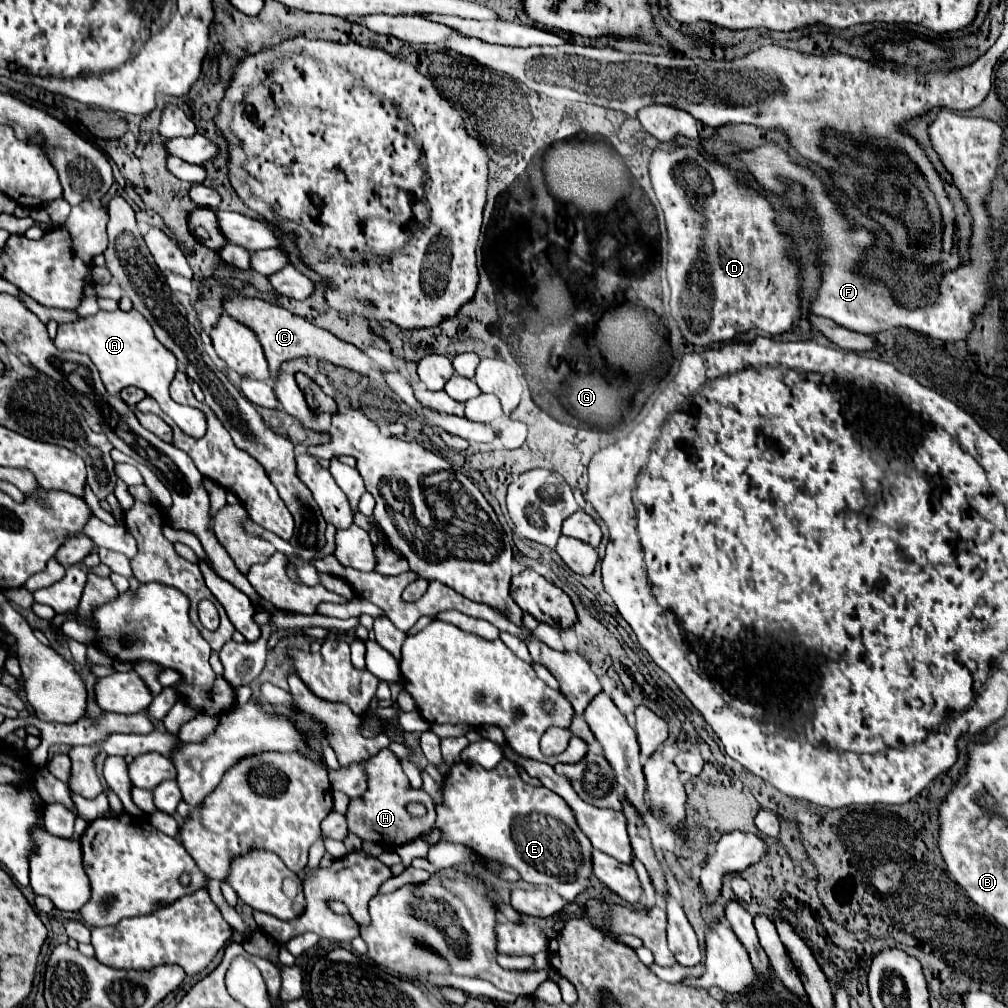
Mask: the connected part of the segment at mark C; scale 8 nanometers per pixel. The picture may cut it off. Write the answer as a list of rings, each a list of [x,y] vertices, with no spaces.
[[[238,297],[238,299],[226,299],[224,309],[226,309],[226,313],[232,319],[248,325],[248,329],[252,329],[256,333],[256,337],[260,337],[260,345],[264,349],[264,357],[266,357],[268,367],[270,367],[272,373],[278,373],[280,365],[284,361],[296,359],[296,357],[306,357],[306,355],[318,357],[318,359],[322,359],[326,363],[332,363],[332,365],[338,365],[338,367],[352,369],[352,371],[356,371],[360,375],[366,375],[366,377],[376,375],[376,371],[380,375],[384,373],[384,369],[378,363],[374,363],[370,357],[366,357],[354,345],[340,341],[332,333],[328,333],[328,331],[324,331],[324,329],[308,323],[306,319],[302,319],[298,315],[292,315],[290,311],[286,311],[286,309],[278,307],[278,305],[272,305],[272,303],[262,301],[262,299]]]

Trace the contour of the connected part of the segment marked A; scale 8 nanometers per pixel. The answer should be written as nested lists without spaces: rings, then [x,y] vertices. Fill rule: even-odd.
[[[98,311],[96,315],[76,319],[74,323],[62,323],[58,325],[58,335],[54,339],[54,345],[60,351],[78,351],[84,353],[92,359],[96,369],[100,371],[100,379],[104,381],[104,387],[108,387],[108,393],[118,395],[124,387],[138,387],[146,395],[154,397],[162,411],[170,415],[176,425],[192,435],[192,437],[202,437],[206,433],[206,417],[202,411],[188,407],[188,405],[178,405],[172,401],[168,387],[172,381],[172,375],[176,373],[176,357],[154,337],[152,327],[148,321],[136,311]]]

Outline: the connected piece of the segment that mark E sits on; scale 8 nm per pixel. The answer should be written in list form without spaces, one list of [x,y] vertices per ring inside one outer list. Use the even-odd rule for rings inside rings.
[[[506,759],[490,771],[474,763],[454,763],[444,779],[442,803],[436,805],[436,825],[420,837],[428,837],[434,829],[440,831],[440,841],[462,843],[502,861],[534,885],[556,887],[592,877],[592,845],[576,825],[572,809],[550,789],[524,783]]]

